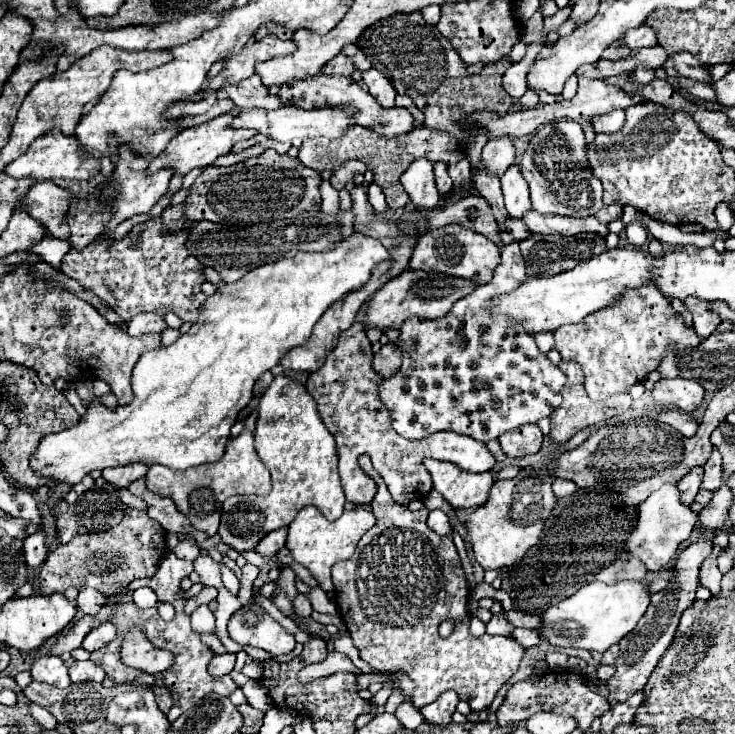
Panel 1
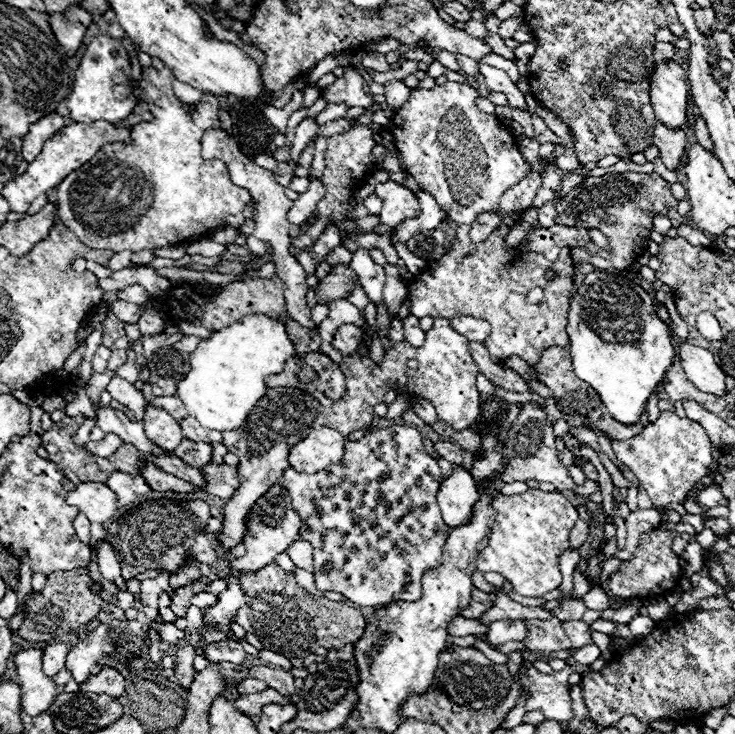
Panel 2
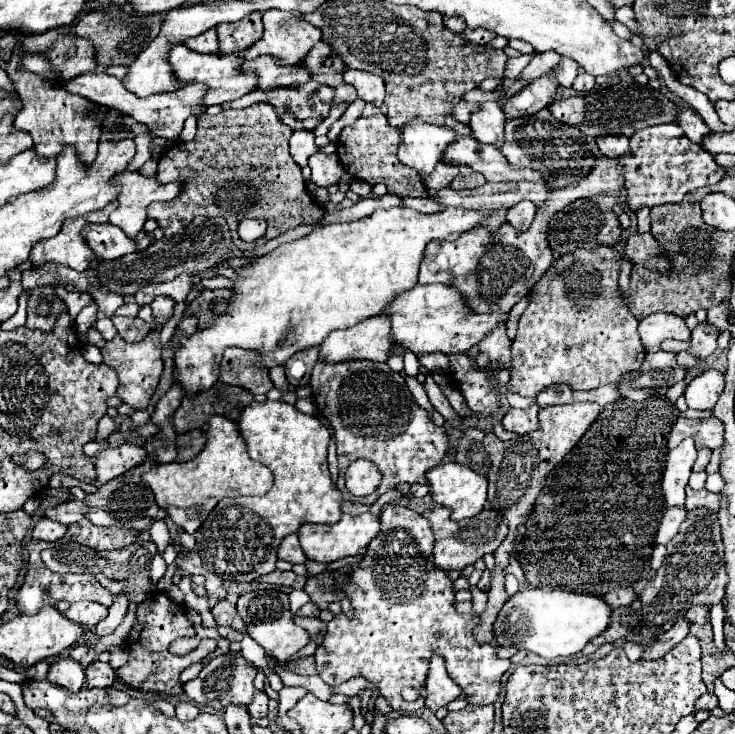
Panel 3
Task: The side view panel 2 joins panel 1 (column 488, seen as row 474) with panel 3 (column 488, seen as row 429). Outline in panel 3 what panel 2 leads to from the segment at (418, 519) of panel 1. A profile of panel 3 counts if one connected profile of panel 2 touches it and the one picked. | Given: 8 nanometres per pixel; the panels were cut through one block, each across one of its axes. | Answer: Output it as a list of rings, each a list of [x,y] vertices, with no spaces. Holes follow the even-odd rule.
[[[400,504],[384,506],[380,514],[380,524],[382,532],[378,532],[378,536],[368,544],[364,558],[358,562],[358,566],[352,566],[352,572],[348,574],[350,580],[354,580],[354,584],[346,588],[346,596],[350,598],[352,608],[356,610],[354,618],[334,616],[334,620],[328,622],[322,644],[316,648],[314,658],[316,658],[318,676],[330,686],[340,686],[342,682],[354,676],[364,676],[380,690],[380,694],[388,700],[392,710],[416,712],[424,706],[424,680],[428,674],[428,660],[430,656],[438,654],[444,658],[448,674],[466,692],[466,700],[470,704],[496,702],[500,694],[502,674],[510,668],[510,660],[500,660],[496,656],[498,642],[492,644],[474,642],[472,628],[478,624],[478,616],[470,613],[458,614],[454,610],[452,580],[446,576],[446,572],[438,572],[438,568],[434,568],[432,560],[434,538],[430,532],[430,524],[414,510],[404,508]],[[406,686],[416,688],[420,692],[418,700],[406,702],[402,698],[400,692]]]

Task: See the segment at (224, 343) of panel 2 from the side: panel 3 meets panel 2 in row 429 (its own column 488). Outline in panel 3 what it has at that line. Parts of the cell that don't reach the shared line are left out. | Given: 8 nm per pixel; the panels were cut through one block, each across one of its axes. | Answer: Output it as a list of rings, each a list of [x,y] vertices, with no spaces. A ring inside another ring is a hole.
[[[456,206],[434,214],[422,214],[410,208],[390,208],[376,210],[374,214],[358,222],[320,226],[308,236],[302,236],[288,244],[280,244],[276,250],[258,258],[254,264],[236,270],[240,278],[236,280],[236,286],[232,290],[234,296],[226,314],[222,314],[210,328],[198,328],[196,334],[192,334],[190,338],[180,338],[180,350],[174,356],[174,366],[178,370],[176,380],[188,394],[210,388],[210,384],[214,384],[216,380],[216,368],[228,346],[254,348],[256,352],[262,352],[264,368],[284,364],[298,350],[318,346],[332,330],[350,328],[366,318],[376,316],[378,312],[382,312],[382,304],[386,304],[386,300],[394,296],[394,292],[414,288],[414,284],[418,282],[420,256],[430,240],[456,240],[460,234],[478,226],[486,226],[492,236],[502,224],[508,222],[506,214],[508,208],[468,210],[464,206]]]

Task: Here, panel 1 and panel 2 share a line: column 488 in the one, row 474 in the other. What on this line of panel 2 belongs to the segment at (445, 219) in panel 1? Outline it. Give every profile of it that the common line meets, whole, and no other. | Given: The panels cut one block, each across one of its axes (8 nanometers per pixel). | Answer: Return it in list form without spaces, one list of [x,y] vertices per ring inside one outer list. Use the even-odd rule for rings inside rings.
[[[210,462],[208,466],[202,468],[206,480],[208,480],[208,492],[222,498],[222,500],[230,500],[236,492],[236,488],[240,486],[240,474],[236,468],[222,464],[216,466],[214,462]]]

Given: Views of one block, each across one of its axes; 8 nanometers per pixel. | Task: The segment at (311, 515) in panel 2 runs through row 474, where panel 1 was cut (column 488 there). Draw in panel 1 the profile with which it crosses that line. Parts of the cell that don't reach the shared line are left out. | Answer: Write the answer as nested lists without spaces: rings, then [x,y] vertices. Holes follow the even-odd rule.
[[[518,242],[502,248],[502,262],[490,282],[480,284],[470,296],[458,300],[452,310],[438,318],[410,318],[400,328],[400,338],[394,346],[402,352],[402,366],[390,378],[378,384],[378,398],[388,408],[392,428],[410,440],[422,440],[440,430],[452,430],[472,436],[474,440],[488,442],[500,434],[514,430],[522,424],[538,422],[552,414],[562,404],[562,386],[566,376],[542,354],[534,342],[534,336],[520,324],[514,324],[508,316],[492,312],[492,298],[512,292],[526,280],[526,266],[520,254]]]

